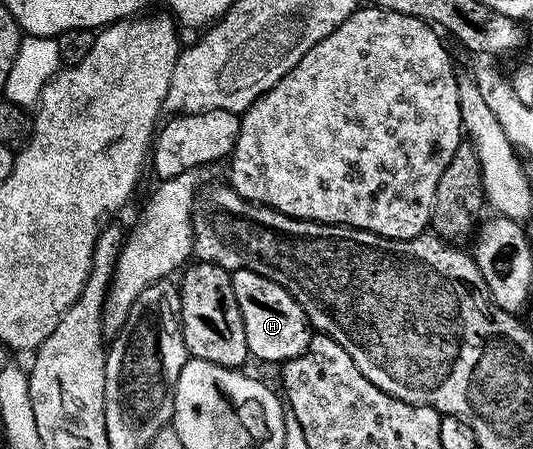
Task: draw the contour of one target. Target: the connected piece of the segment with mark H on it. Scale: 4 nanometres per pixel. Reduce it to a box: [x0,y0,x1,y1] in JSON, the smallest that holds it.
[231,270,313,365]

